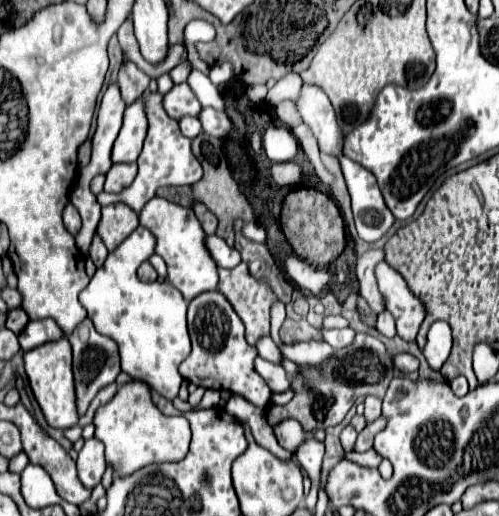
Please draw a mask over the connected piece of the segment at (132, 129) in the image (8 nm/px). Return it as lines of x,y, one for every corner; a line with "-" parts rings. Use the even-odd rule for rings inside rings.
139,99
125,109
123,127
111,155
113,163
137,161
145,137
147,137
147,113
145,113
145,101

